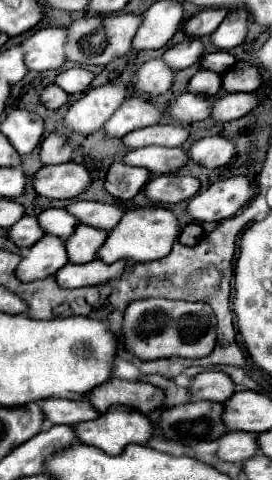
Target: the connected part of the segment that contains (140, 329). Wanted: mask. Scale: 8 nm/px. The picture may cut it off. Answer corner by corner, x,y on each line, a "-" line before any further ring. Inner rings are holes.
165,298
135,300
127,306
123,318
125,348
141,360
157,358
203,358
211,354
217,342
217,320
209,304

